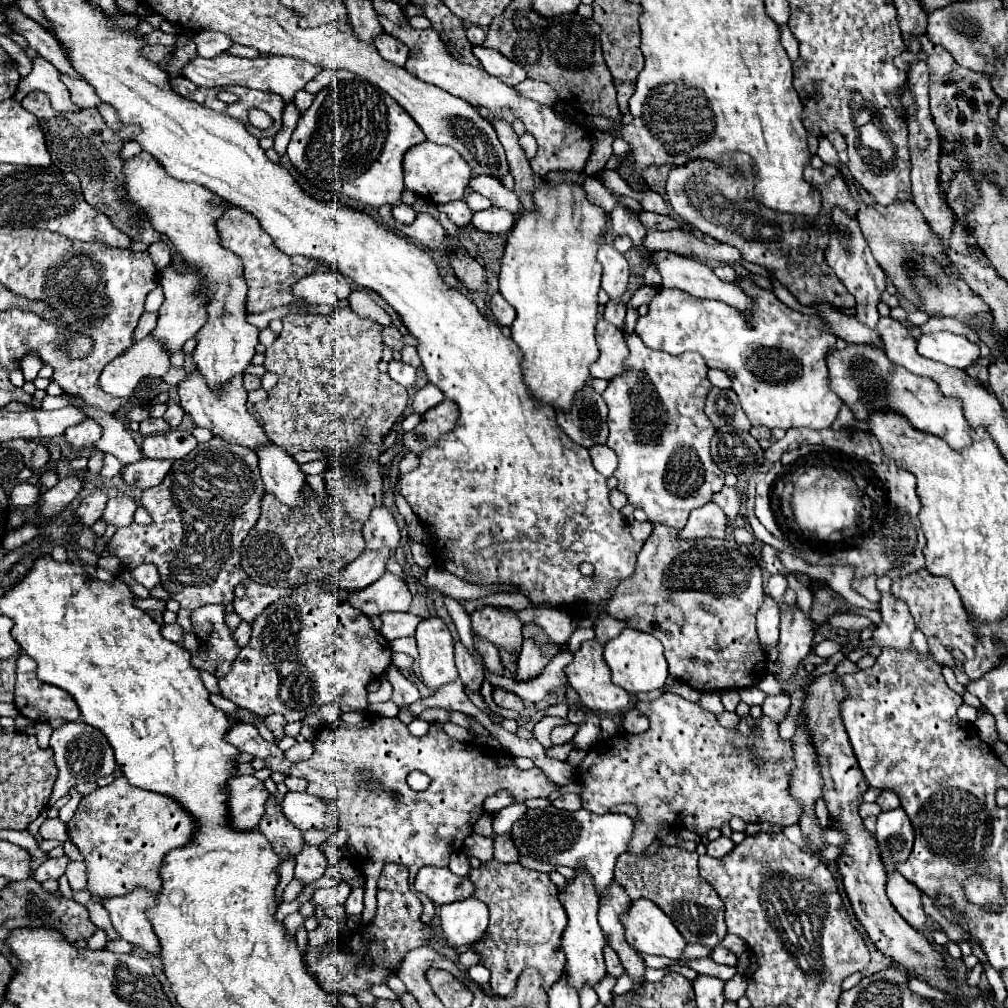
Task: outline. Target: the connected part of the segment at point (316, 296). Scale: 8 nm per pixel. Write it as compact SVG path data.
M316 271L292 285L292 295L304 305L334 305L350 295L348 281L334 271Z

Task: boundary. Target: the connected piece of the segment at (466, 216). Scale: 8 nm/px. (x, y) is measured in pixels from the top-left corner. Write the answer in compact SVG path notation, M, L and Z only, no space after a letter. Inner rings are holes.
M452 201L452 203L446 203L446 205L438 205L438 211L446 213L448 219L458 227L468 225L470 217L472 217L472 211L468 209L468 205L464 201Z

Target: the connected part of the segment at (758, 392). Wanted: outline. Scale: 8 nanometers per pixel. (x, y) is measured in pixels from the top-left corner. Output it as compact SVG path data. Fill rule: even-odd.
M736 279L736 285L742 287L746 295L754 301L750 311L738 311L720 301L702 301L682 293L678 289L662 287L660 293L650 301L650 311L638 319L636 333L650 349L660 349L670 355L680 355L686 351L696 351L706 359L708 367L730 367L736 371L734 393L740 399L740 405L750 419L750 423L766 425L770 429L782 427L810 427L810 429L828 429L842 401L836 393L830 391L826 353L836 345L836 337L820 329L820 321L816 315L804 315L790 307L786 307L770 289L762 289L754 285L750 279Z

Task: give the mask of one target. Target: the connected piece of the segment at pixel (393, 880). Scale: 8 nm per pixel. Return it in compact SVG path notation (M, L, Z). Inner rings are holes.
M388 863L388 865L384 865L382 875L378 879L378 909L376 909L376 917L368 925L360 925L356 931L352 931L350 937L346 937L344 945L340 949L336 949L336 951L322 953L322 947L308 945L306 955L304 955L304 959L308 963L308 969L318 979L320 987L324 991L328 991L328 993L334 993L334 995L344 995L344 993L346 995L358 995L358 991L368 991L372 985L386 983L388 977L400 969L400 963L404 961L402 957L406 957L408 951L426 945L426 941L430 941L432 935L434 935L434 927L428 925L428 923L422 923L418 915L420 915L420 901L408 887L408 869L404 865Z

